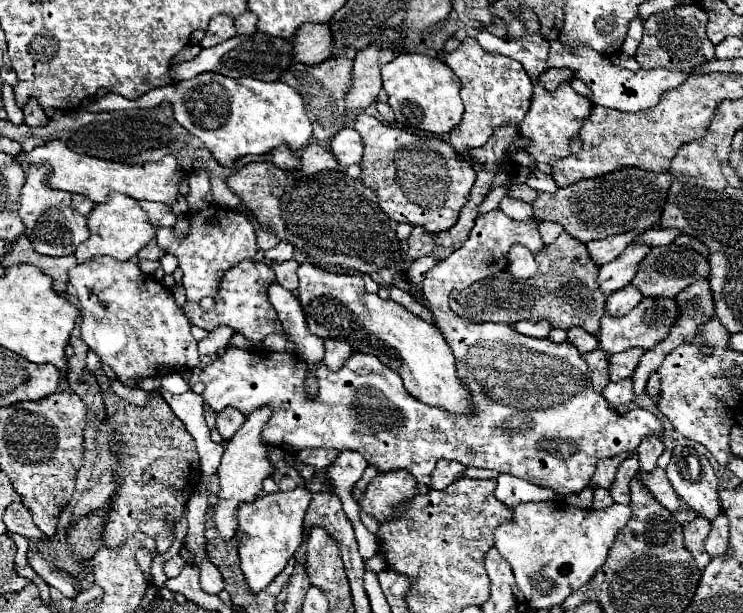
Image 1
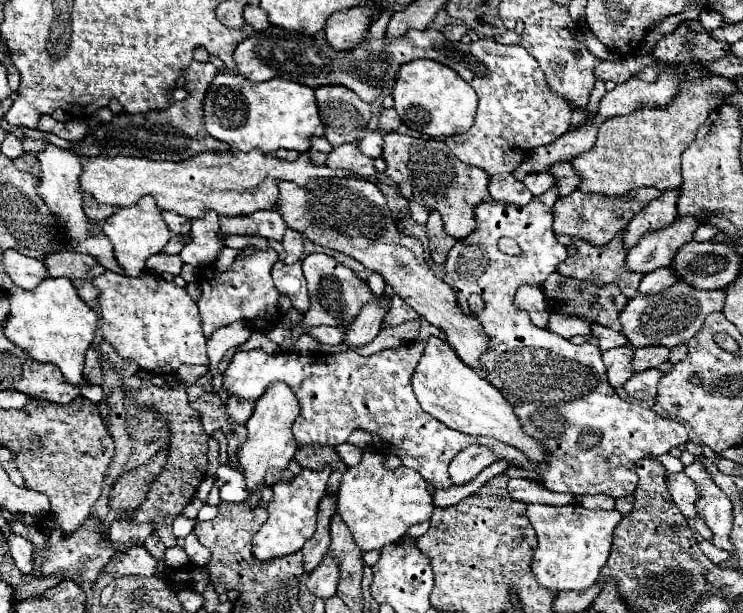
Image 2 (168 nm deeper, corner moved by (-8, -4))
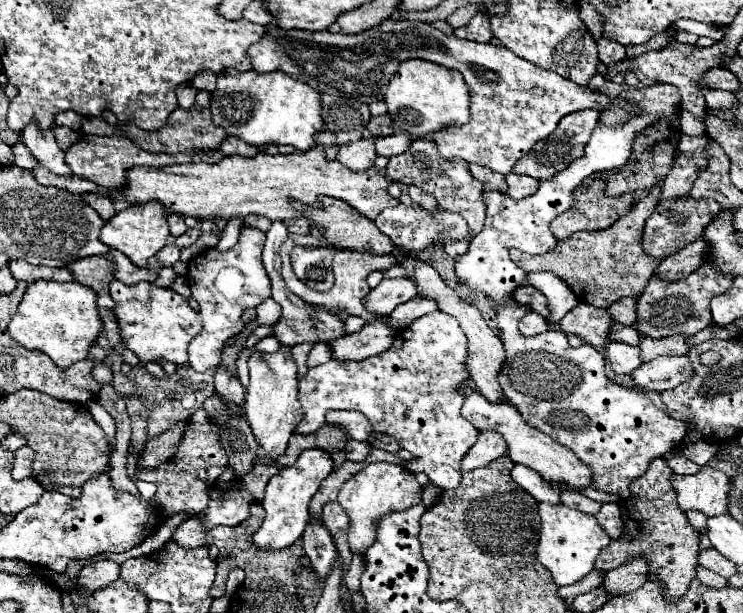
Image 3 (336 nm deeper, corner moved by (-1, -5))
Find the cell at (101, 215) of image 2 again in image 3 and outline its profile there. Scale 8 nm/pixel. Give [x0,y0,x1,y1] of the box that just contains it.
[83,193,115,221]

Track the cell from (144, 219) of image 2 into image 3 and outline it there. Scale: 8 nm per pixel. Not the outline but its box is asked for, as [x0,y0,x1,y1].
[99,201,169,267]

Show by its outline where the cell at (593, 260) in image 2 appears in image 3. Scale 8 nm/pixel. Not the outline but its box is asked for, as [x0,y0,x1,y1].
[511,183,661,307]

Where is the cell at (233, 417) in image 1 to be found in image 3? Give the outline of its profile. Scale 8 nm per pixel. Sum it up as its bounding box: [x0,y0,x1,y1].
[215,365,245,403]

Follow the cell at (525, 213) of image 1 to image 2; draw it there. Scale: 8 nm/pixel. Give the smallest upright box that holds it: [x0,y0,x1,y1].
[488,174,532,206]

